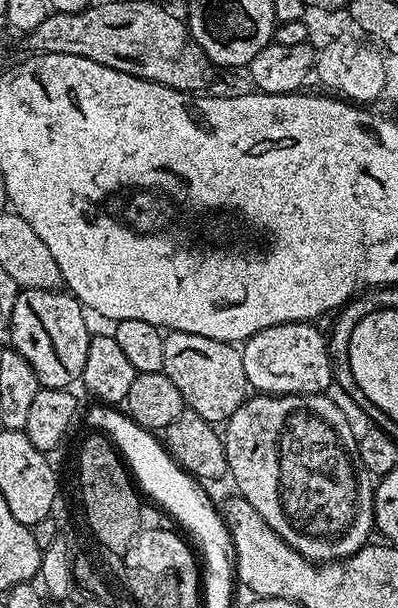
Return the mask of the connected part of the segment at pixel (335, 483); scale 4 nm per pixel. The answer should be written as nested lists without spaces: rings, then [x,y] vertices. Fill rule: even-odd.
[[[257,393],[246,398],[245,404],[239,409],[235,409],[235,413],[223,427],[227,465],[229,466],[228,472],[235,477],[238,496],[252,505],[255,508],[255,513],[259,513],[259,517],[263,517],[263,521],[267,521],[267,525],[271,529],[275,529],[275,533],[279,533],[279,537],[283,537],[283,541],[287,541],[287,545],[291,545],[291,549],[295,549],[300,555],[307,557],[312,563],[318,565],[350,559],[360,547],[364,547],[370,542],[369,534],[374,534],[375,531],[373,521],[374,480],[369,472],[362,468],[358,460],[358,436],[355,431],[353,435],[353,427],[349,424],[344,409],[335,400],[328,399],[329,397],[325,393],[320,395],[262,395]]]

